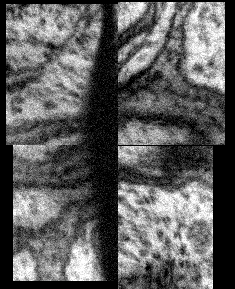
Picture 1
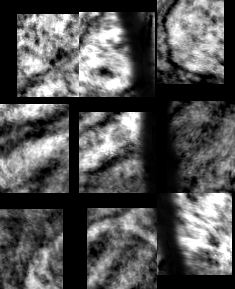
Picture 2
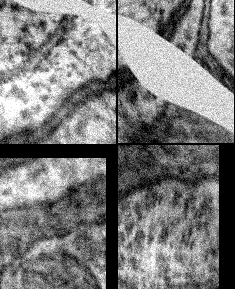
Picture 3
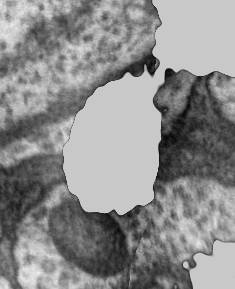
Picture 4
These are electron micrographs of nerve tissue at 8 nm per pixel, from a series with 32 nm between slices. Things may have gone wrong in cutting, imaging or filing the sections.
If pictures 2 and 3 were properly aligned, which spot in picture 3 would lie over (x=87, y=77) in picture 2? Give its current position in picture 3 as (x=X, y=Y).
(x=57, y=71)

